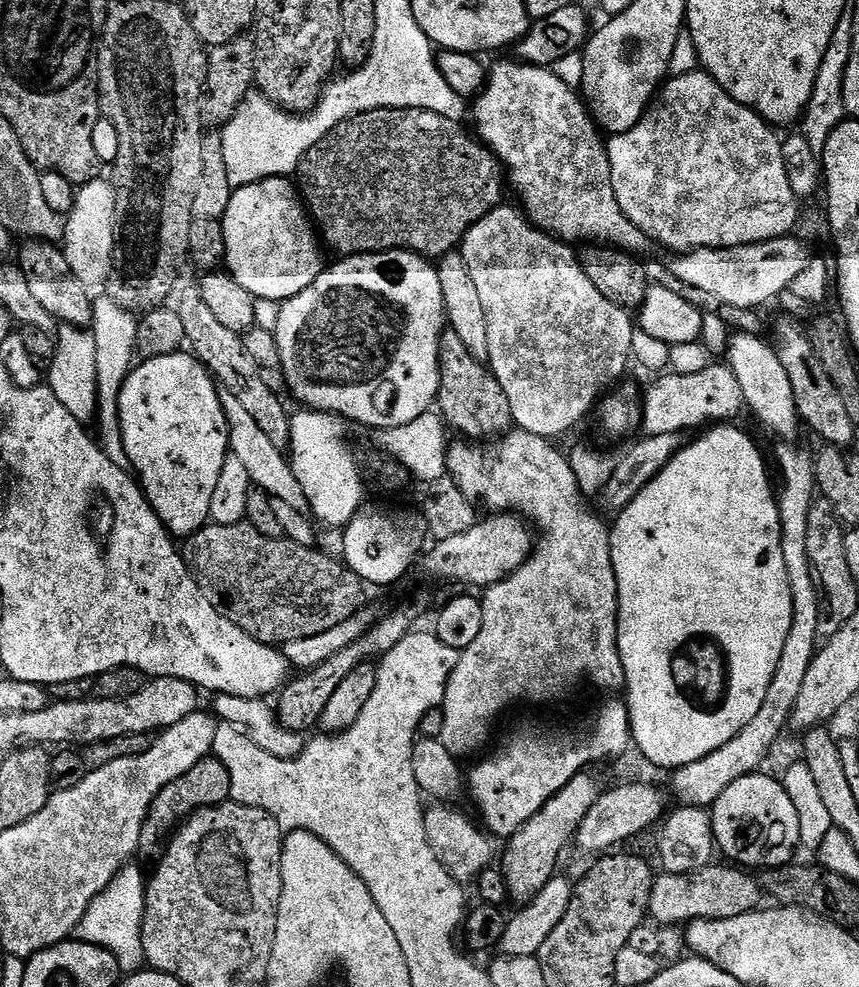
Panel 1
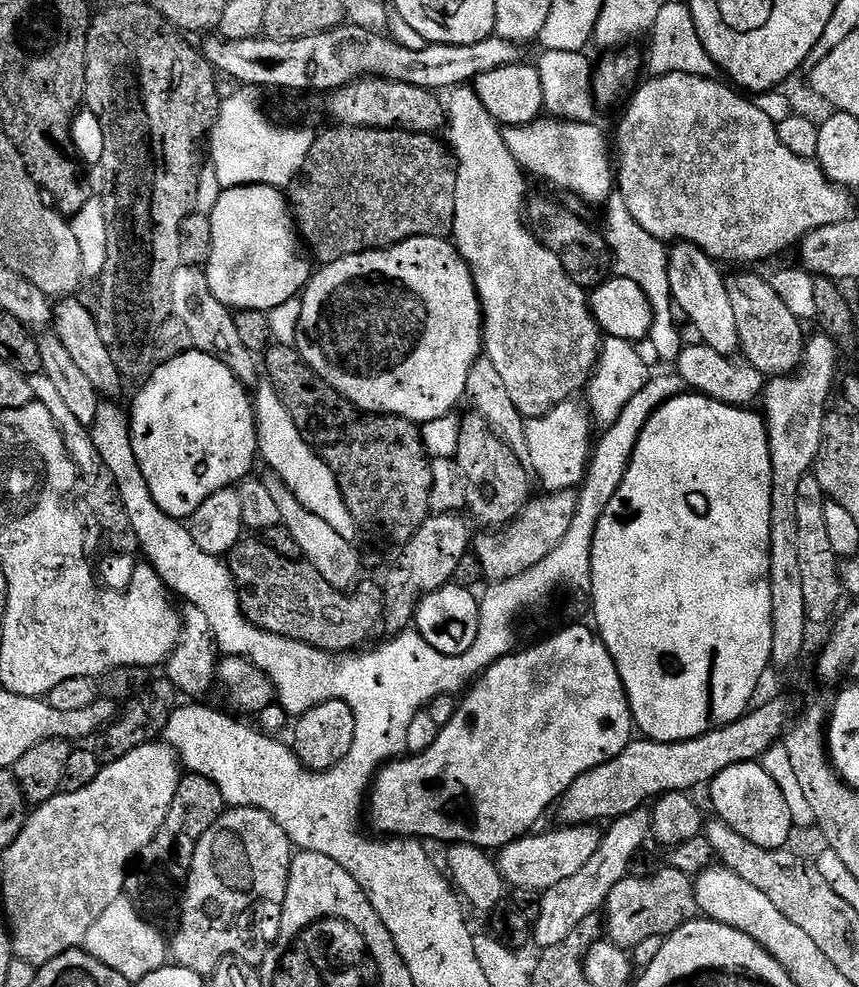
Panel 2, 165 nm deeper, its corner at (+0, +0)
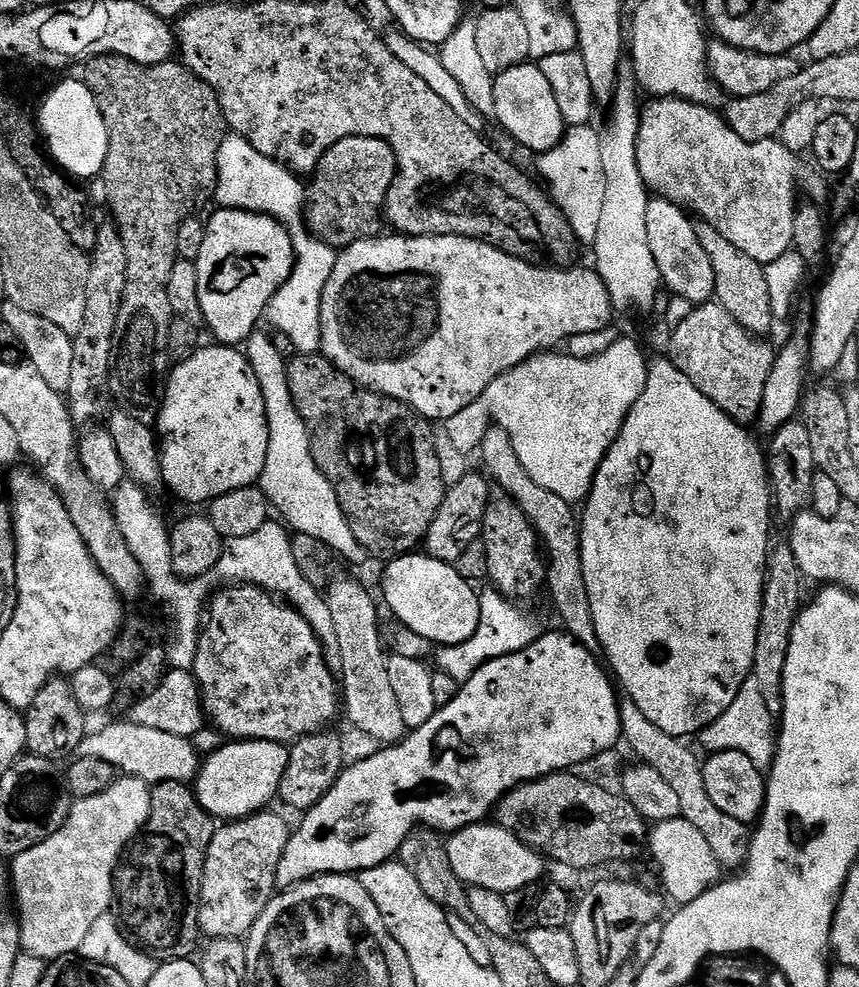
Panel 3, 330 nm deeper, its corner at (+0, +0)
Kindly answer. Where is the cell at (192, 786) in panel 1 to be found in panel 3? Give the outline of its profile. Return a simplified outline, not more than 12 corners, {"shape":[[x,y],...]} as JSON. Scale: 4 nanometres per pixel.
{"shape":[[185,781],[152,788],[116,869],[125,933],[157,961],[202,941],[217,821]]}

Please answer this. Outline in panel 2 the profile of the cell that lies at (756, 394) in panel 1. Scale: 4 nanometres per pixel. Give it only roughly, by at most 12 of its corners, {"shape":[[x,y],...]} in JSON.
{"shape":[[700,247],[668,251],[673,301],[703,345],[739,351],[727,279]]}

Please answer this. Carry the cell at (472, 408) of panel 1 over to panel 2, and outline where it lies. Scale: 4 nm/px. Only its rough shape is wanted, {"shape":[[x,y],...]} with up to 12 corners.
{"shape":[[475,414],[455,462],[467,511],[503,529],[530,500],[525,461]]}

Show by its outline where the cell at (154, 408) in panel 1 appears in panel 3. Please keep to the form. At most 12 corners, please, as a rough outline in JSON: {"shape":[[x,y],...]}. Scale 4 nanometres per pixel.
{"shape":[[236,346],[171,369],[160,475],[203,504],[251,488],[270,430]]}

